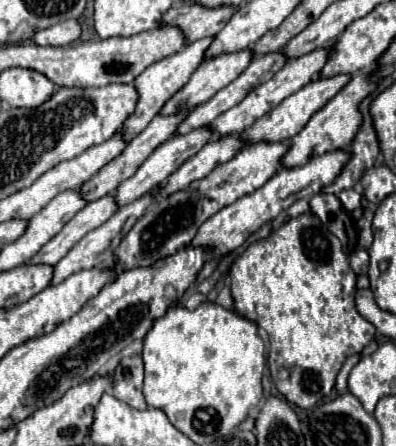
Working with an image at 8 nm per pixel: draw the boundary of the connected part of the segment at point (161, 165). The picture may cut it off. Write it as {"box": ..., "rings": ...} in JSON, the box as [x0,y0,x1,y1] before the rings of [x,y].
{"box":[113,127,213,207],"rings":[[[199,127],[199,129],[193,129],[193,131],[187,133],[187,135],[171,137],[169,141],[161,143],[161,145],[141,163],[141,167],[135,171],[133,177],[129,177],[129,179],[125,179],[125,181],[119,183],[119,187],[115,189],[115,195],[113,195],[117,207],[123,207],[123,205],[133,203],[135,199],[143,197],[145,193],[149,193],[149,191],[151,191],[153,187],[157,187],[159,183],[163,183],[183,161],[187,161],[189,157],[193,157],[193,153],[197,153],[211,137],[213,137],[213,133],[211,133],[207,127]]]}

